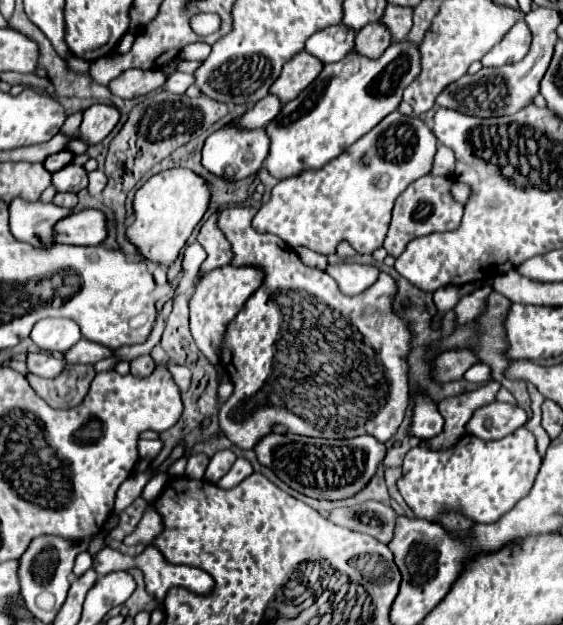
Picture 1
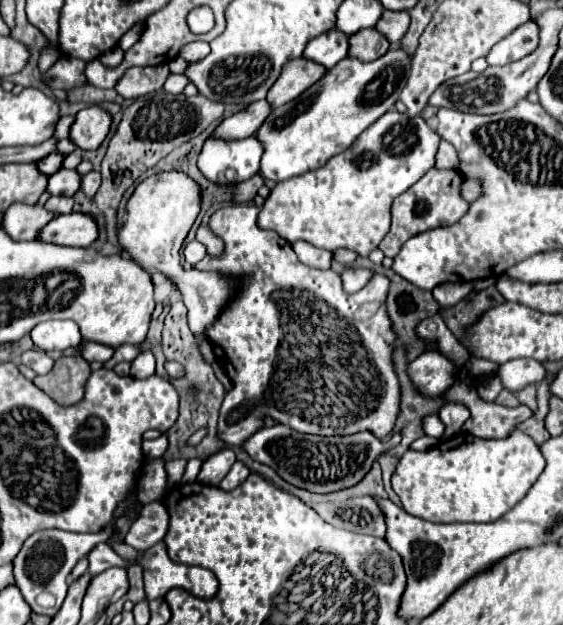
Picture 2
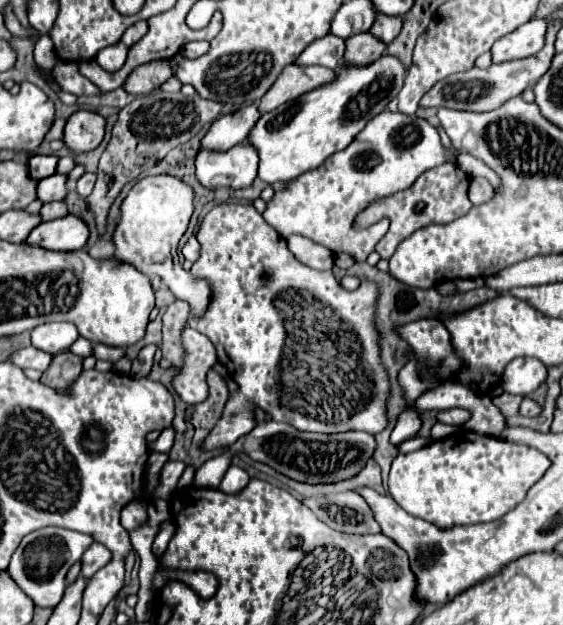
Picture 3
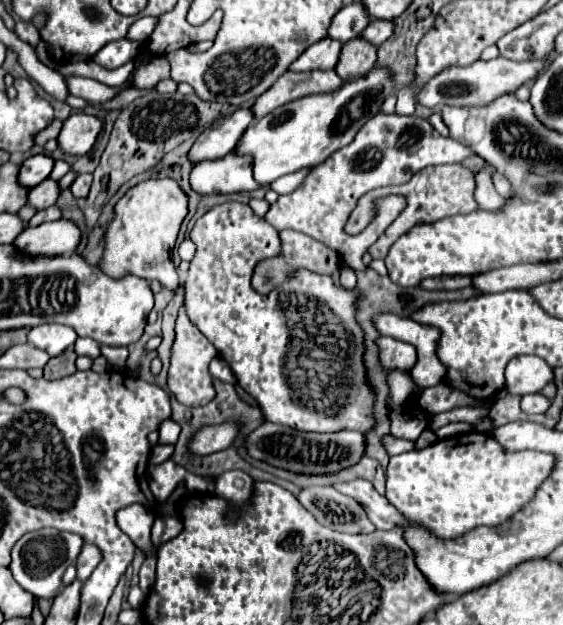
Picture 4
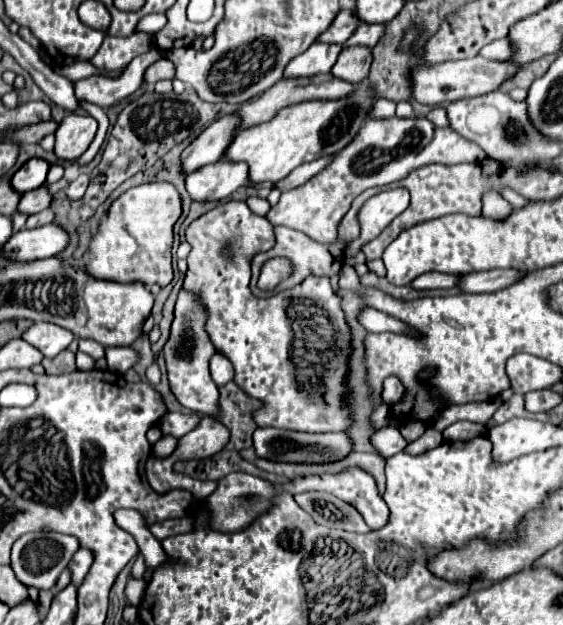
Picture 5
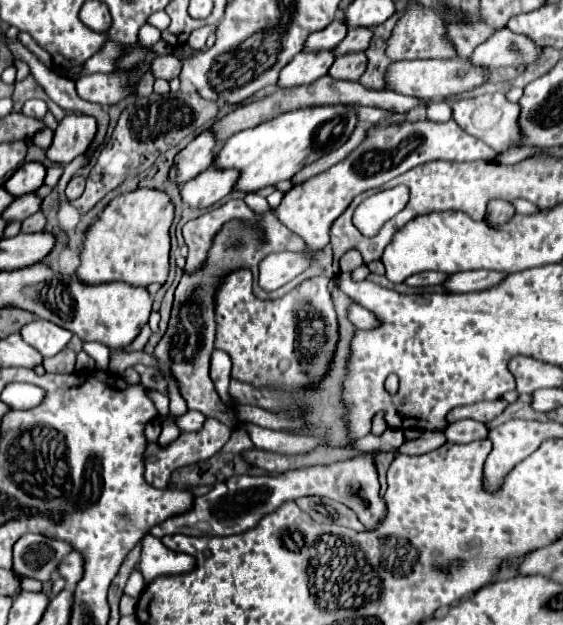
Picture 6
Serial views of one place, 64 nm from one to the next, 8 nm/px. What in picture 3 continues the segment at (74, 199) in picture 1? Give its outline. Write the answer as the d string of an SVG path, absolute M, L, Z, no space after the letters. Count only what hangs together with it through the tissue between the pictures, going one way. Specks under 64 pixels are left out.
M54 200L50 204L44 204L42 210L40 210L40 214L42 214L44 220L54 220L54 218L66 216L68 214L68 208L66 208L66 202L64 200L60 200L60 202Z

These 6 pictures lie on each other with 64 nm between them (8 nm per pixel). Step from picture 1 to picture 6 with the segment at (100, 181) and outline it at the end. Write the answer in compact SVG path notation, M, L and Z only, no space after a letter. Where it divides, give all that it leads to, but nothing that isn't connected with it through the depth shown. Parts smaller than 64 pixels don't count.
M74 176L70 182L68 182L68 188L66 188L66 198L72 202L76 198L82 196L84 192L84 184L86 184L86 178L84 176Z

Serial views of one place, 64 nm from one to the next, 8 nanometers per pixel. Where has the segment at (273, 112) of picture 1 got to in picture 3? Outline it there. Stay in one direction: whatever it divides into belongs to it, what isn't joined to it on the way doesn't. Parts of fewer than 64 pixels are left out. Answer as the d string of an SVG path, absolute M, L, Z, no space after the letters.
M250 104L234 114L218 118L208 130L208 134L202 138L202 148L226 150L232 148L234 144L244 142L260 116L262 114L258 110L258 104Z

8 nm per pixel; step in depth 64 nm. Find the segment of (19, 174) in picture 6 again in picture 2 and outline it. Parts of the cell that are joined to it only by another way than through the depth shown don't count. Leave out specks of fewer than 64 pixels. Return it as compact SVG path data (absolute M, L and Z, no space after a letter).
M54 152L54 154L46 156L46 160L40 160L38 168L40 168L40 172L46 172L50 176L50 174L54 174L54 172L58 172L62 168L62 162L64 162L64 154Z

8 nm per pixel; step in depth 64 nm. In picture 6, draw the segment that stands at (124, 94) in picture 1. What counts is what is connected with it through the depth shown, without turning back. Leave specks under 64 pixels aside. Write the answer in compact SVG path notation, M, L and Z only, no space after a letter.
M168 54L168 56L158 56L156 60L154 60L154 64L152 64L152 74L154 74L154 78L164 78L164 80L172 80L172 78L176 78L178 76L178 72L180 72L180 60L176 58L176 56L172 56L172 54Z

